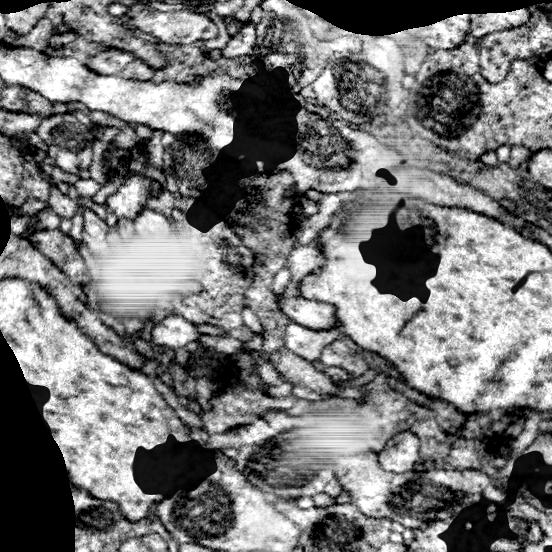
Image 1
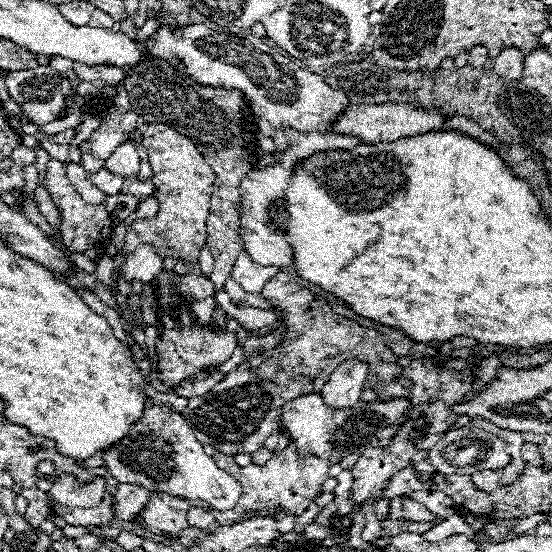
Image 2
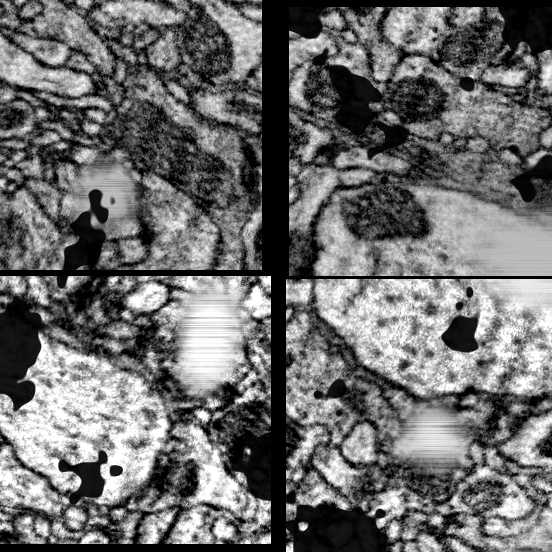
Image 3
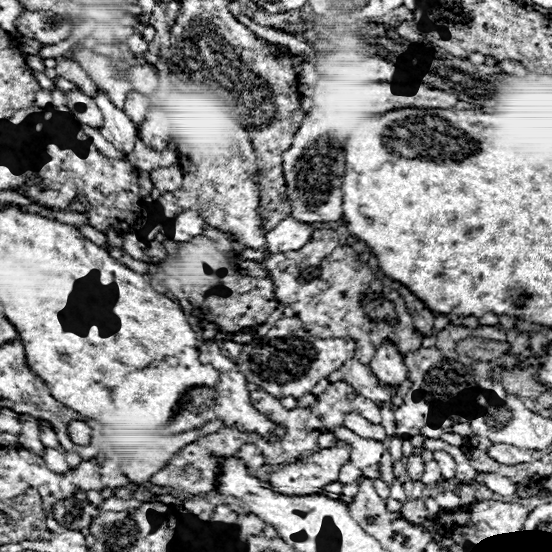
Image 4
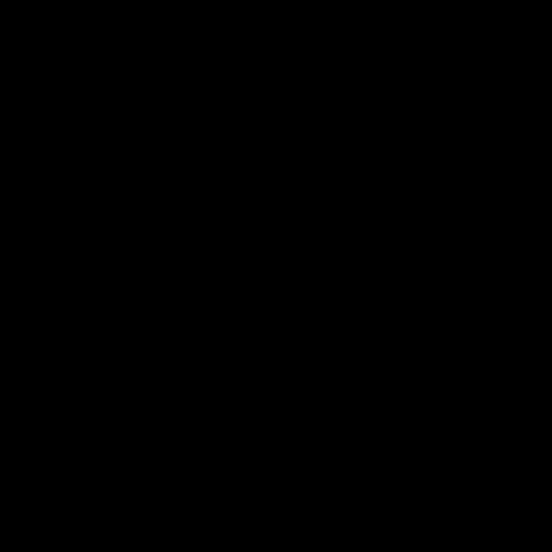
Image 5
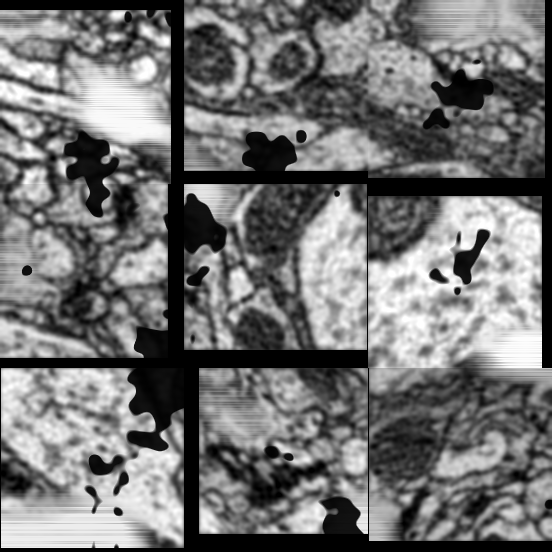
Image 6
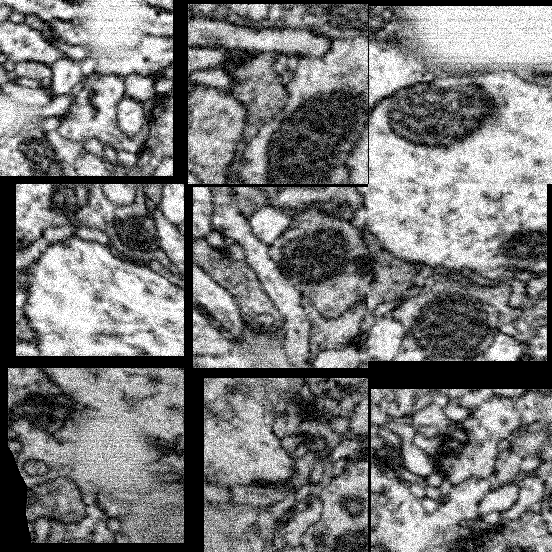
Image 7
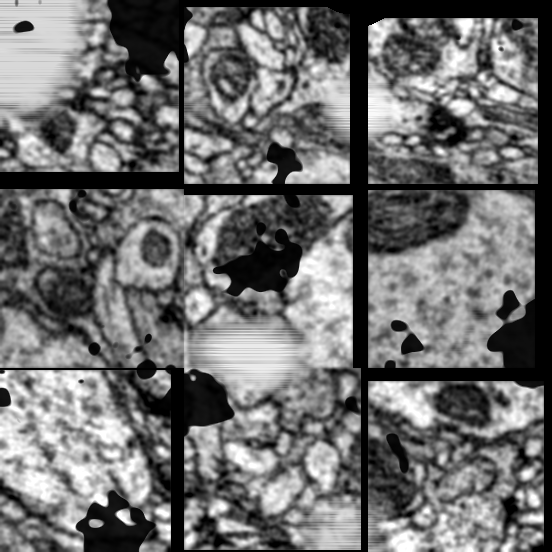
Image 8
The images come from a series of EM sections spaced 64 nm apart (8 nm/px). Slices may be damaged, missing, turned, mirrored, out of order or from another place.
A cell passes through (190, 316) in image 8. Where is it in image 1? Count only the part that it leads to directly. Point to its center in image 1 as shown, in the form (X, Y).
(308, 343)

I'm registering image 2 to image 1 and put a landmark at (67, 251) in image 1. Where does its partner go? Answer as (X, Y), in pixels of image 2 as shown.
(32, 197)

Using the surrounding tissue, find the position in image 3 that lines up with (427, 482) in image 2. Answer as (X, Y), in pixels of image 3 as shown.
(448, 524)

